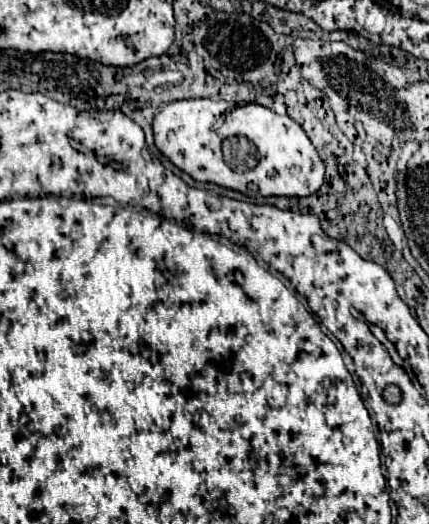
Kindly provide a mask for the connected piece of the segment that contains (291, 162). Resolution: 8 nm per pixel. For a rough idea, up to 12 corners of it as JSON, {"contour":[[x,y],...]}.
{"contour":[[173,101],[157,149],[201,183],[307,197],[325,165],[259,103]]}

